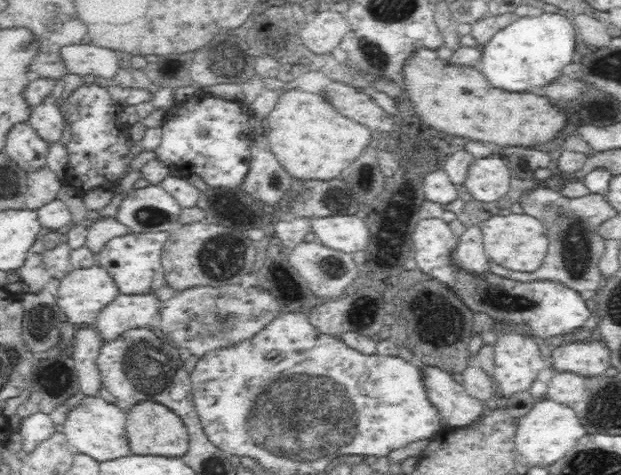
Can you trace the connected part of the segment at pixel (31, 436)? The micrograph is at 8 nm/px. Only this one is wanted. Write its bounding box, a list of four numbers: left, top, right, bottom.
[18,412,59,453]

